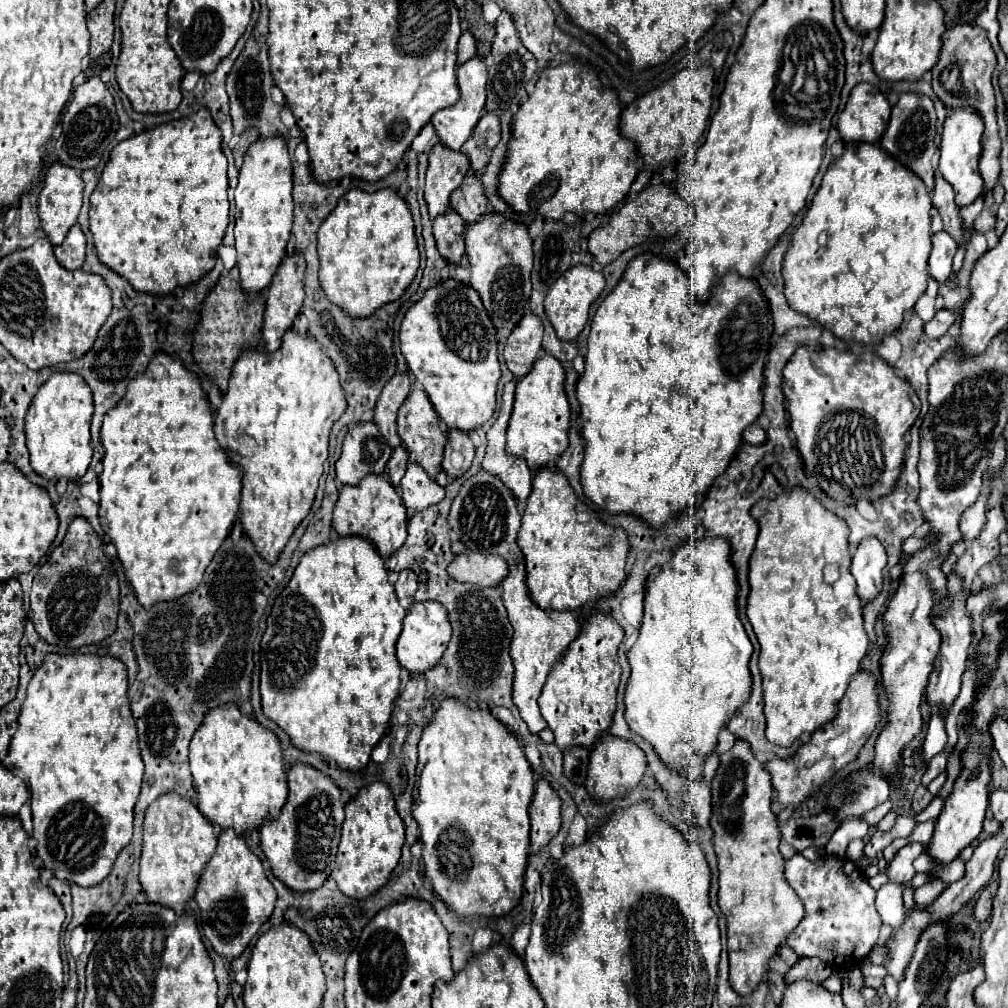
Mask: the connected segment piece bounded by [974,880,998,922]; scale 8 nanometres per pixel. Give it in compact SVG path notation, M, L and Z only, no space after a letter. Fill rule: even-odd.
M990 880L990 882L984 886L984 890L980 892L978 902L976 902L976 908L974 908L974 916L976 916L978 922L984 922L984 920L990 918L996 890L998 890L998 882L996 882L996 880Z

